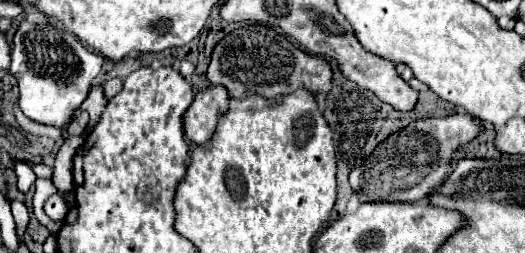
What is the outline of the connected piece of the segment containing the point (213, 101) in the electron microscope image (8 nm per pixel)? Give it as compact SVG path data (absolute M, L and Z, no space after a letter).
M208 86L198 92L192 106L184 114L186 136L196 144L206 144L212 138L222 112L228 112L228 104L230 96L224 86Z

